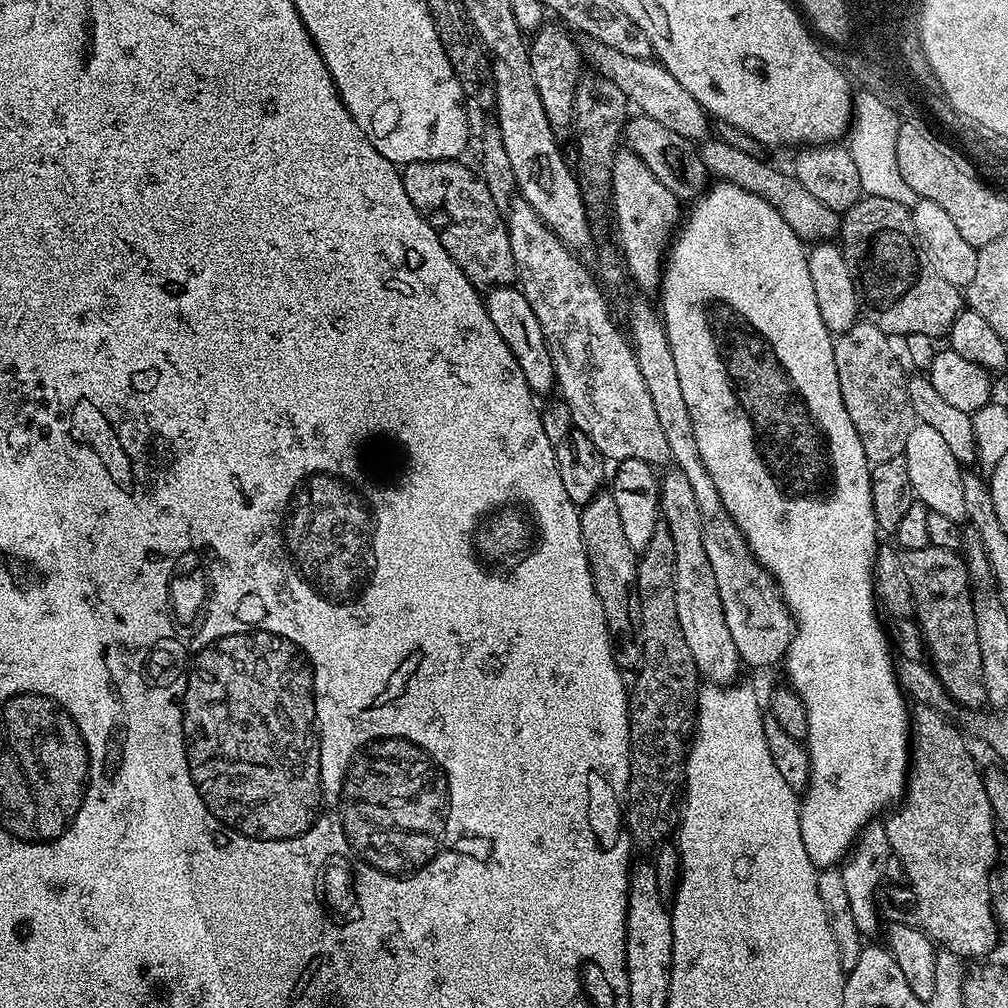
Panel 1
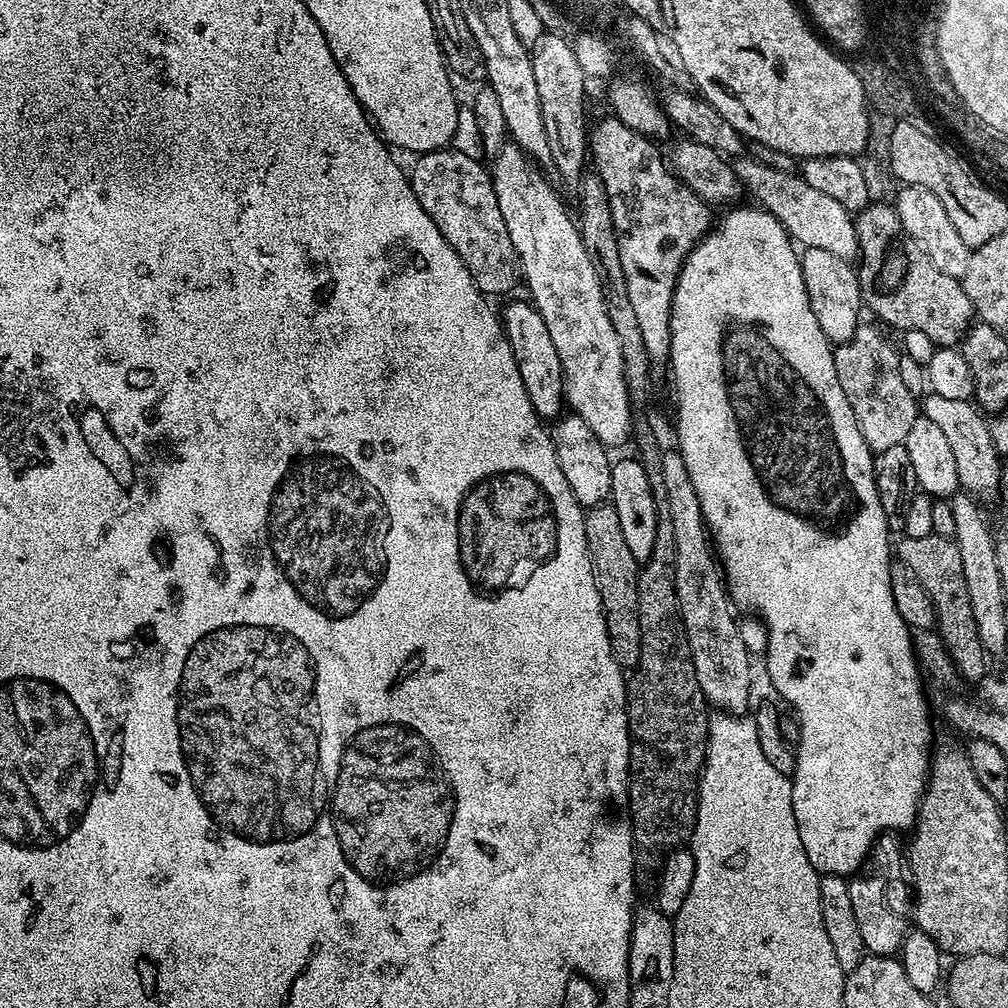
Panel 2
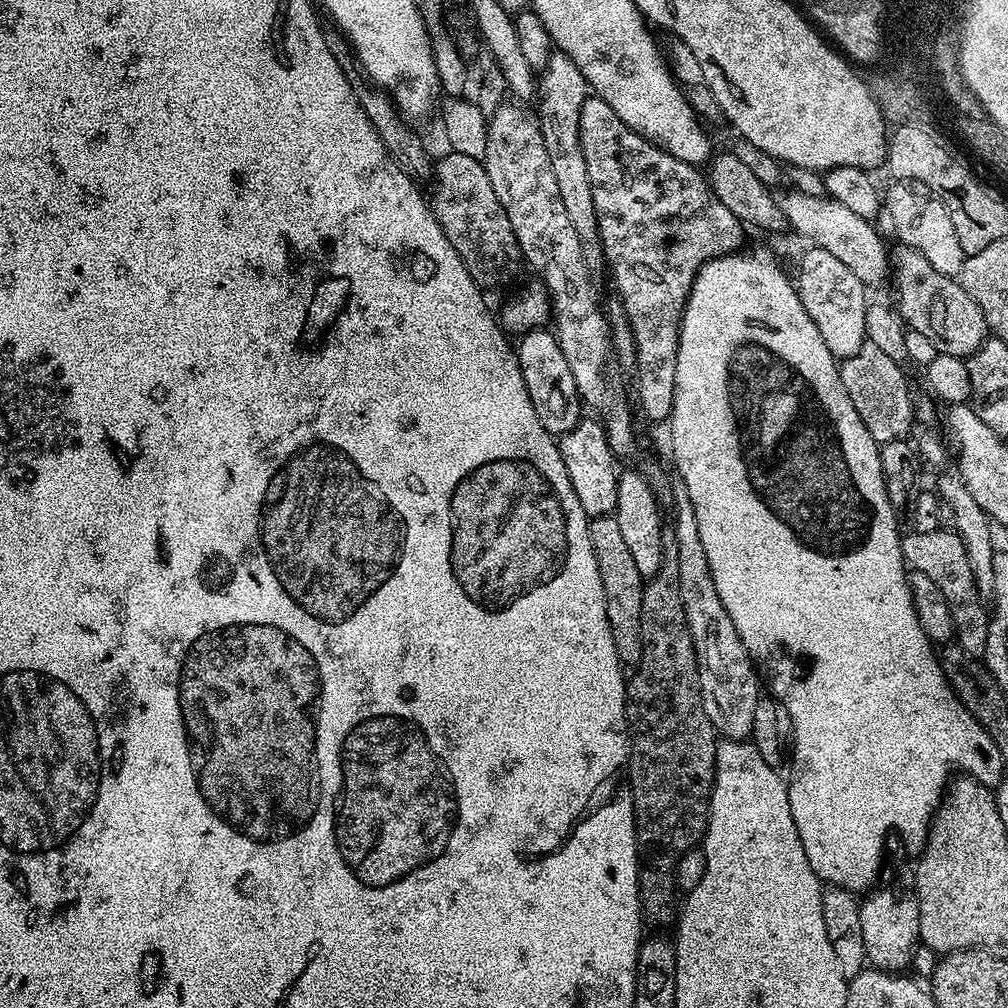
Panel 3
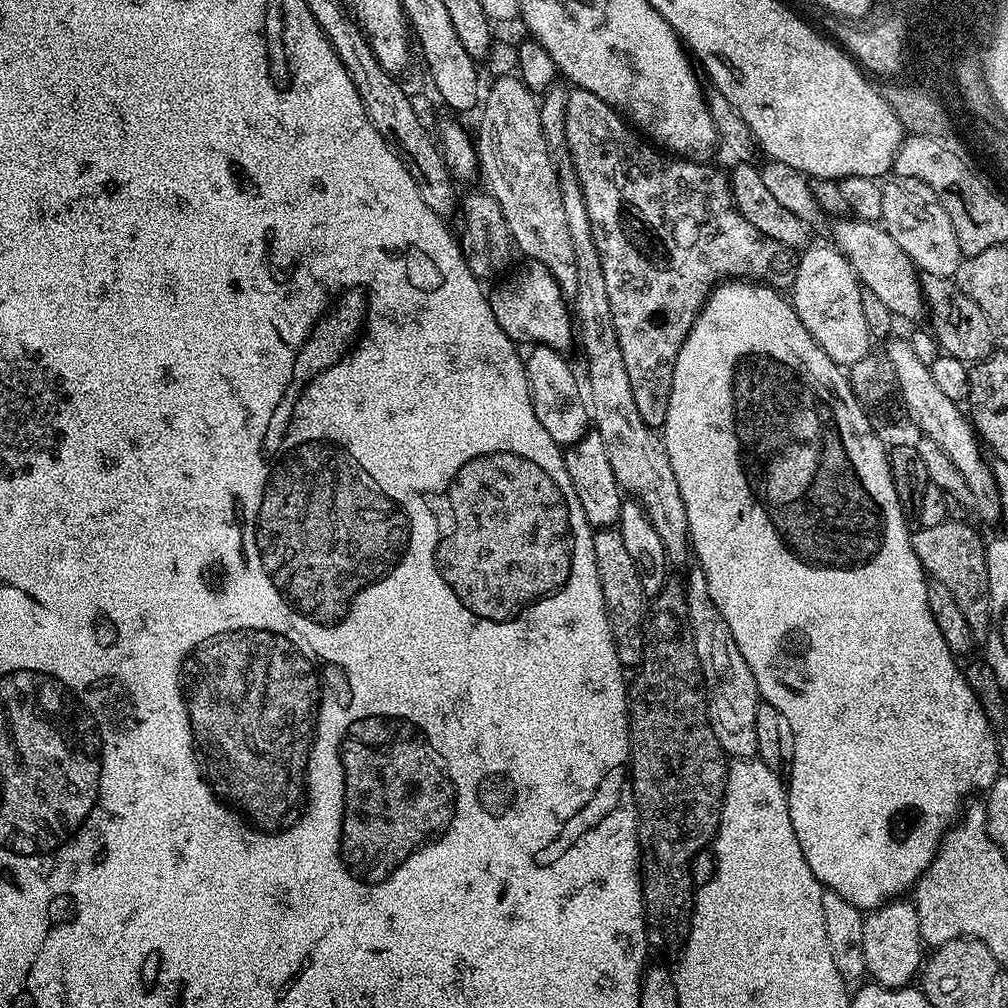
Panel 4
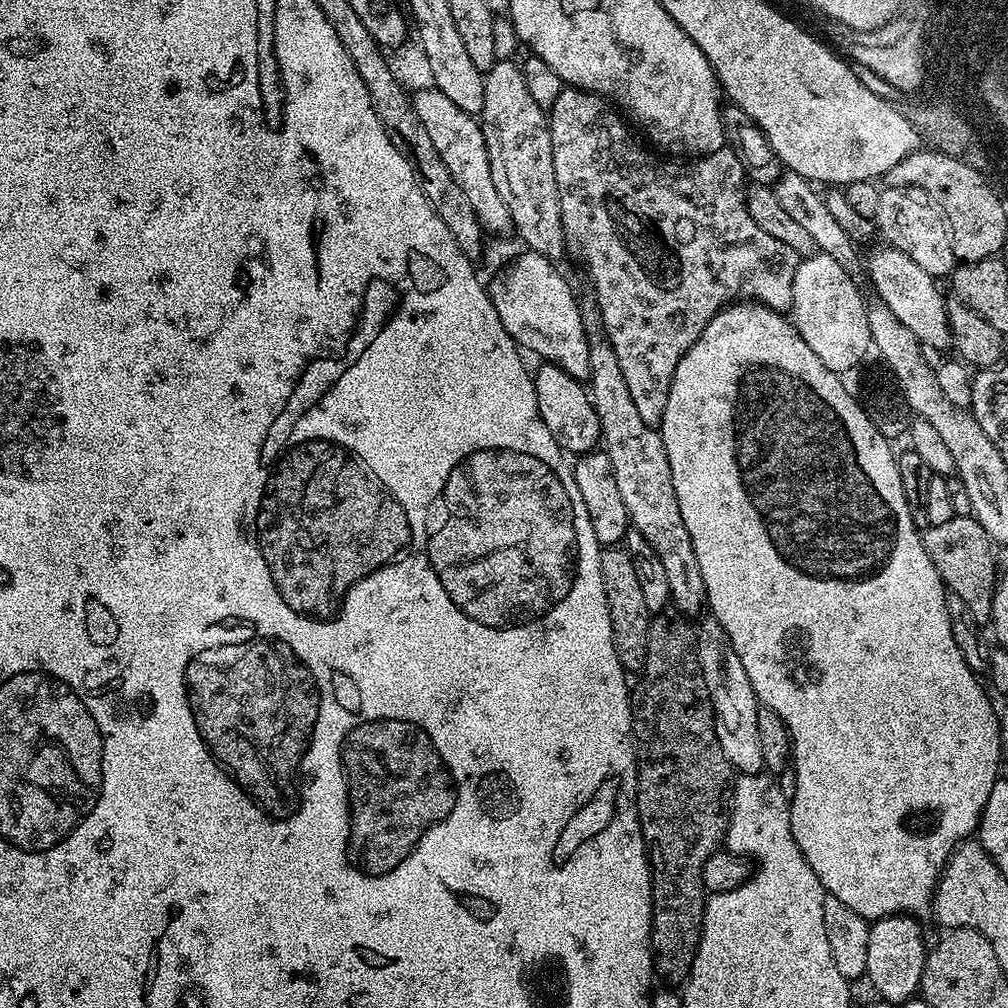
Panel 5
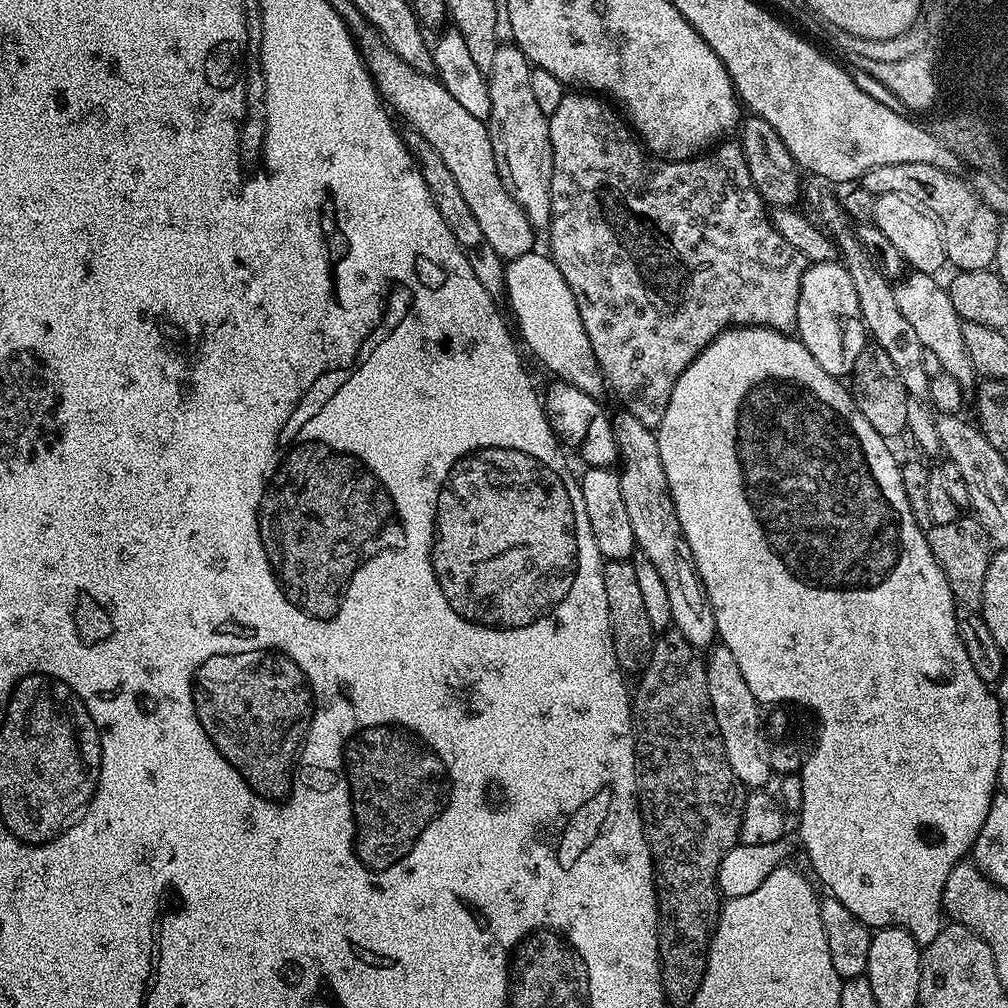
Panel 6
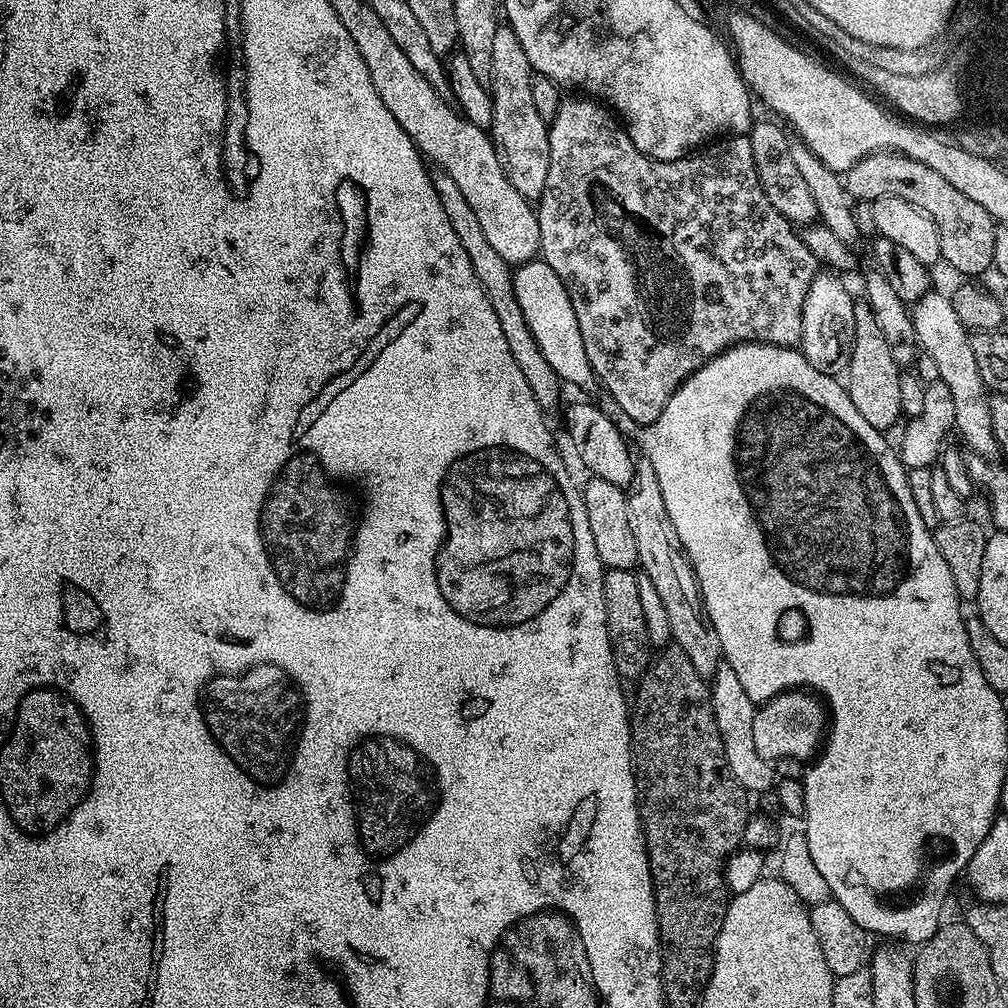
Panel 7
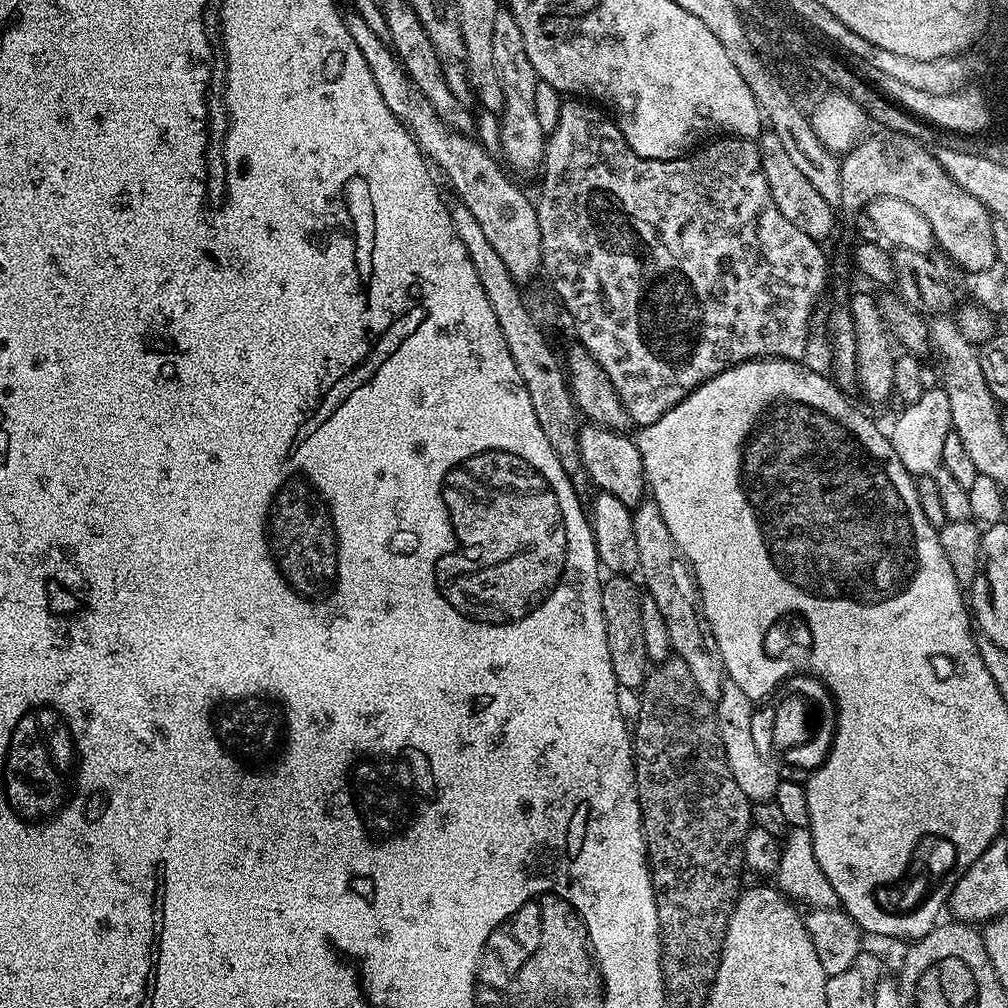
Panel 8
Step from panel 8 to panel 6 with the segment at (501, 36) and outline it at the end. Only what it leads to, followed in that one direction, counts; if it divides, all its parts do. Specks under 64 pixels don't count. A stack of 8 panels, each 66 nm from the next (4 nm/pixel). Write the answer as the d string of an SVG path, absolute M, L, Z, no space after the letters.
M501 43L494 54L494 63L486 73L490 94L490 112L486 123L502 186L506 186L510 198L518 202L533 229L544 230L550 222L550 178L554 174L554 150L550 142L549 116L542 114L530 91L532 69L526 54L522 54L515 43Z

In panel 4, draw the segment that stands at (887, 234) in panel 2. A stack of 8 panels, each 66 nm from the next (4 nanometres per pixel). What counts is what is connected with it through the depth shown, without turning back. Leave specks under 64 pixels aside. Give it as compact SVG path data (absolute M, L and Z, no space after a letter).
M923 274L919 279L926 305L926 320L932 323L930 331L940 343L941 353L965 362L979 362L992 355L997 347L997 333L986 314L978 310L978 305L971 298L966 298L966 294L962 294L955 279L938 278L934 274Z

